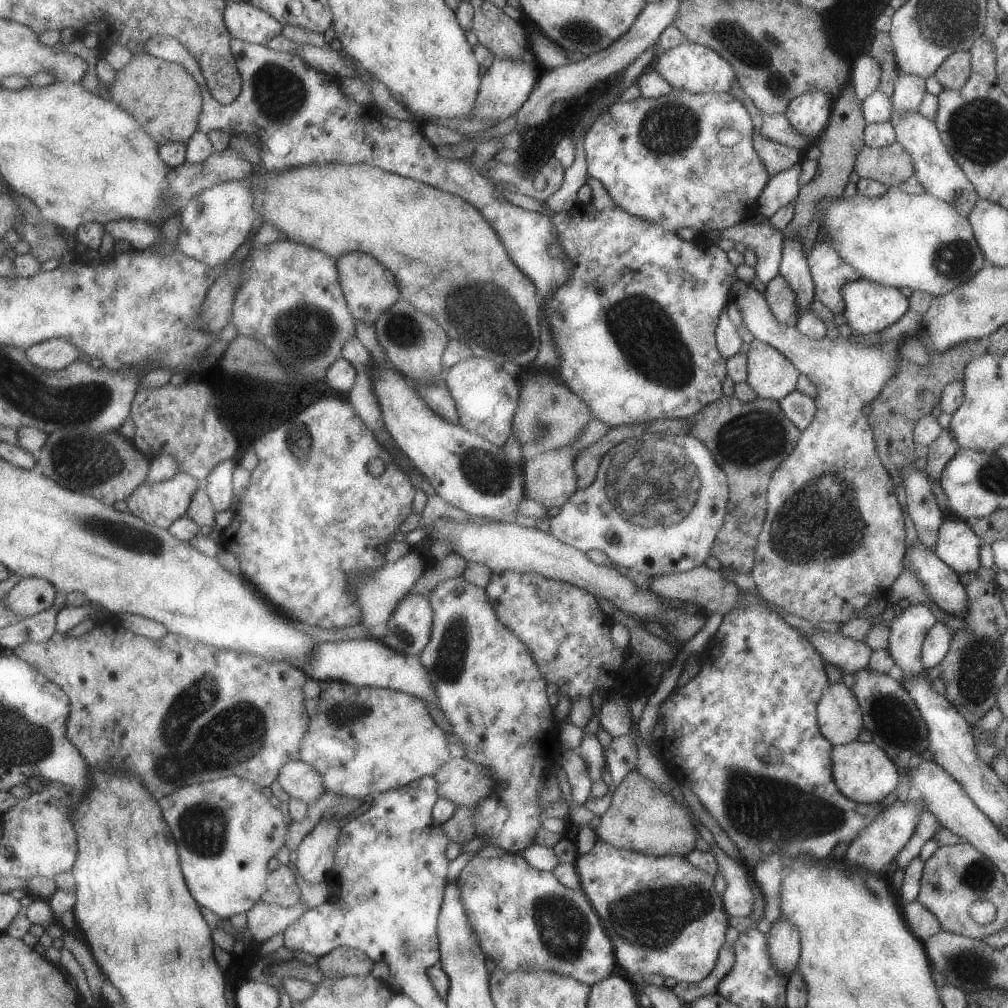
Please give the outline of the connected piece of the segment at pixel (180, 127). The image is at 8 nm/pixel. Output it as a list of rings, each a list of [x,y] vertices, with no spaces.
[[[150,54],[134,55],[118,72],[118,79],[108,88],[113,100],[134,114],[146,132],[163,147],[172,142],[190,143],[200,131],[205,99],[199,81],[182,65]]]

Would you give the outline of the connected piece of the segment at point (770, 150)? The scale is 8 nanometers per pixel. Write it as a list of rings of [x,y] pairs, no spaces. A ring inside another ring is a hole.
[[[754,129],[753,146],[758,152],[762,164],[766,166],[770,177],[792,168],[800,162],[800,156],[802,156],[796,148],[776,143],[774,140],[762,136],[757,129]]]

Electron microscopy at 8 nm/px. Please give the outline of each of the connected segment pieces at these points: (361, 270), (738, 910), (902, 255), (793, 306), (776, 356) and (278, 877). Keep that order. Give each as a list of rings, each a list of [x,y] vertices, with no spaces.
[[[350,252],[338,258],[340,278],[344,292],[347,294],[348,304],[351,305],[353,316],[361,322],[376,325],[378,320],[395,307],[403,299],[402,290],[396,274],[386,268],[378,258],[363,252]]]
[[[716,842],[710,851],[718,862],[719,871],[726,880],[726,890],[722,894],[724,910],[729,917],[747,918],[753,913],[754,890],[748,872],[736,860],[728,857]]]
[[[890,187],[884,195],[874,198],[860,193],[854,198],[838,196],[821,204],[818,224],[821,234],[834,242],[834,249],[844,262],[852,264],[861,277],[886,287],[907,287],[939,296],[968,282],[987,264],[969,219],[952,204],[926,191],[917,194],[908,187]]]
[[[780,274],[766,284],[765,300],[779,322],[796,327],[801,316],[798,314],[798,302],[790,284]]]
[[[755,339],[747,358],[747,384],[758,397],[780,401],[795,391],[801,373],[782,352]]]
[[[281,865],[276,868],[272,872],[269,883],[270,887],[268,888],[268,892],[264,894],[263,899],[267,904],[296,907],[303,902],[303,889],[299,886],[299,876],[296,876],[293,865]]]

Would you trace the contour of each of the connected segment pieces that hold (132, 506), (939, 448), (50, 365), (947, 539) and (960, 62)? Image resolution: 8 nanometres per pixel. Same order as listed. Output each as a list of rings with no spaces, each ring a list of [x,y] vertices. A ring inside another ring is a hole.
[[[182,472],[173,480],[165,482],[144,482],[127,501],[129,510],[139,518],[159,528],[170,529],[178,520],[191,512],[192,502],[202,484],[193,475]]]
[[[944,428],[929,448],[928,466],[926,466],[925,472],[931,477],[932,481],[939,480],[944,466],[948,464],[961,447],[956,442],[956,438],[952,436],[949,428]]]
[[[56,338],[32,346],[27,351],[27,356],[38,368],[44,368],[48,372],[60,372],[75,364],[82,352],[68,338]]]
[[[946,518],[940,526],[934,551],[939,560],[960,575],[981,568],[981,546],[982,541],[973,532],[970,523],[958,518]]]
[[[959,51],[948,56],[948,59],[944,60],[943,64],[940,64],[935,77],[944,89],[960,90],[968,82],[968,78],[972,73],[971,68],[970,52]]]

